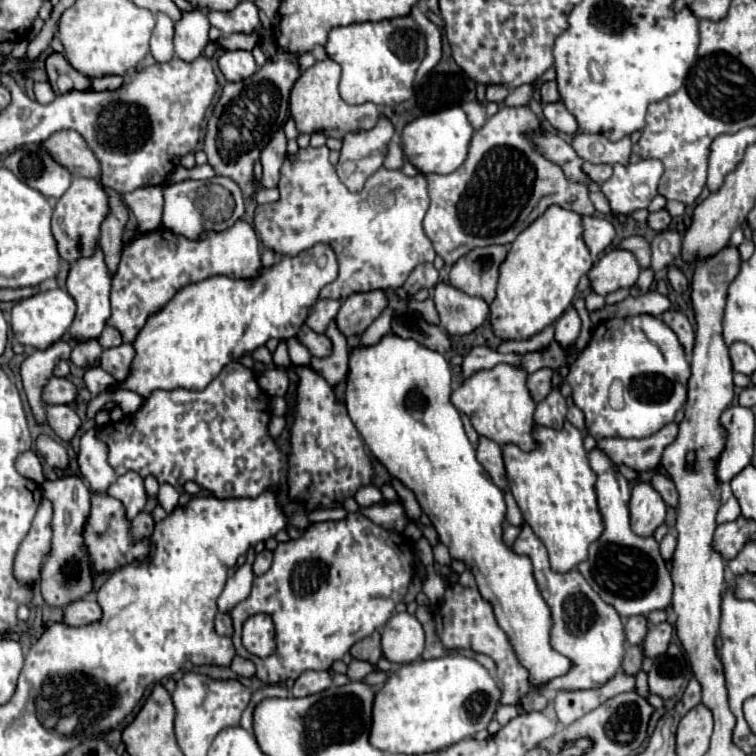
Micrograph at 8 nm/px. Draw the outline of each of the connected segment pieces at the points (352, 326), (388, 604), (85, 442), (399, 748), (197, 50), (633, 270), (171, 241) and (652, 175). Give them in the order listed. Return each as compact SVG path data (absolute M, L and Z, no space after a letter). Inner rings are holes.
M380 289L350 295L336 315L336 325L344 337L362 335L386 305L386 293Z
M348 513L342 521L324 521L310 525L300 539L280 543L274 549L272 567L264 573L254 577L252 593L240 601L230 613L234 623L234 647L240 657L254 661L256 677L266 685L280 685L288 679L298 679L304 671L328 671L334 661L342 659L348 649L372 635L378 627L386 625L388 617L392 615L394 607L404 599L408 585L412 581L412 545L394 531L386 531L366 519L362 513ZM268 613L274 621L276 631L276 651L266 657L254 657L246 651L240 641L242 625L248 617Z
M94 429L86 431L82 441L80 441L78 465L80 465L82 477L98 493L104 493L118 477L114 473L114 469L108 465L106 455L108 455L108 451L106 451L104 443L96 437L96 431Z
M444 655L440 659L414 661L408 665L400 665L390 673L382 689L374 697L372 707L372 727L370 727L370 743L372 747L384 753L404 753L404 755L422 755L436 753L448 745L458 743L464 737L472 737L474 733L486 729L490 719L494 717L500 701L500 687L496 679L472 657L466 655Z
M202 9L182 13L182 19L176 23L176 35L174 35L176 55L186 63L192 63L194 59L202 57L204 47L208 43L208 29L210 23Z
M626 249L608 251L596 267L590 271L592 289L600 295L608 295L622 287L632 287L640 275L640 265L634 253Z
M236 221L230 229L220 233L204 233L198 241L188 241L182 235L174 235L166 229L144 233L128 243L122 251L118 273L112 279L112 315L108 325L122 333L124 343L134 343L148 317L162 311L182 287L204 281L212 275L236 279L252 277L258 275L260 269L258 237L252 225L246 221Z
M642 159L638 163L628 165L614 165L614 175L602 185L602 193L610 203L610 209L616 215L632 215L638 209L646 209L648 203L658 195L656 187L662 177L662 163L658 159Z

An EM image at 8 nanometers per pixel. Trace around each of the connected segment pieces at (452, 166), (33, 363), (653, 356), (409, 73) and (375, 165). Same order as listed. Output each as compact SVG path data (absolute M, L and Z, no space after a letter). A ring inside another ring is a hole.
M450 107L450 109L444 109L434 115L418 117L404 127L404 131L402 131L404 155L424 175L452 173L466 161L472 135L474 135L474 127L470 125L466 113L460 107Z
M60 339L60 343L54 343L52 347L44 349L44 351L32 351L28 353L28 357L24 359L20 373L22 373L22 383L24 383L24 391L28 397L28 403L32 407L32 415L34 421L38 425L46 423L46 403L42 399L42 391L48 383L48 379L52 377L52 369L56 367L56 363L60 359L70 359L70 345L66 343L66 339Z
M636 315L636 317L614 317L596 325L590 343L586 345L584 351L578 353L564 381L572 387L572 399L586 417L586 429L596 441L600 441L606 437L624 437L624 439L648 437L656 433L660 427L664 427L664 423L674 421L676 411L686 403L688 379L690 379L690 365L674 331L668 325L664 325L664 321L658 317ZM614 379L620 379L624 385L626 405L622 411L616 411L608 405L608 389Z
M414 7L414 11L406 17L396 19L384 19L384 21L364 21L364 23L352 23L346 27L334 27L328 33L326 41L326 55L336 61L342 67L342 79L340 79L340 95L346 103L360 105L360 103L376 103L376 105L400 105L402 101L410 99L414 91L414 75L418 65L422 63L426 55L426 39L424 29L416 23L416 15L424 15L420 7Z
M380 117L372 131L348 133L342 139L336 173L350 191L360 191L368 175L382 167L392 135L392 123L386 117Z

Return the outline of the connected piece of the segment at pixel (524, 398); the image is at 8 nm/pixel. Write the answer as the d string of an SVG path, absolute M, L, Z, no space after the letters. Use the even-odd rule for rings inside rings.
M496 365L494 369L488 371L476 371L472 377L464 379L460 387L452 391L450 401L460 413L466 413L470 417L478 435L488 437L498 445L514 443L522 451L530 451L536 445L530 435L534 425L532 415L536 403L528 395L524 369L510 367L510 365Z

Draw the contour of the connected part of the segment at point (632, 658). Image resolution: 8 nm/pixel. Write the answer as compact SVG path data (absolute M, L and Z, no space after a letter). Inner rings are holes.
M628 645L628 647L626 647L626 653L624 653L624 661L622 661L622 671L624 671L626 675L636 675L636 673L640 671L642 659L644 659L642 649Z

